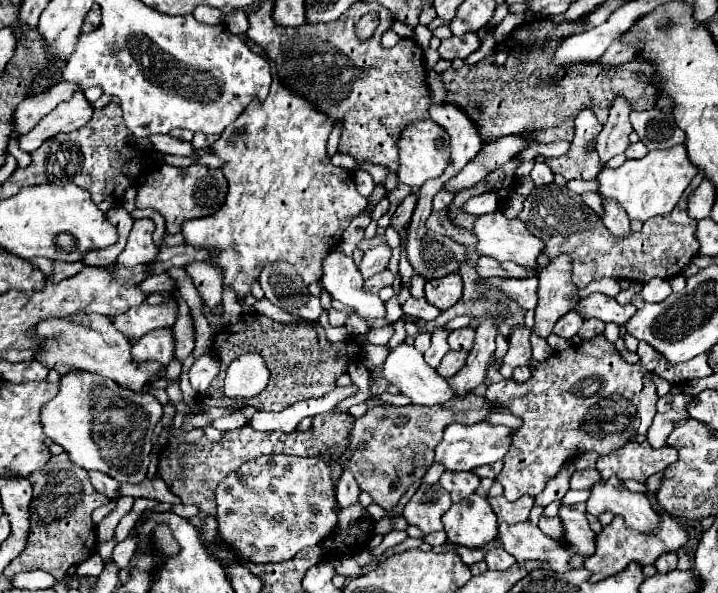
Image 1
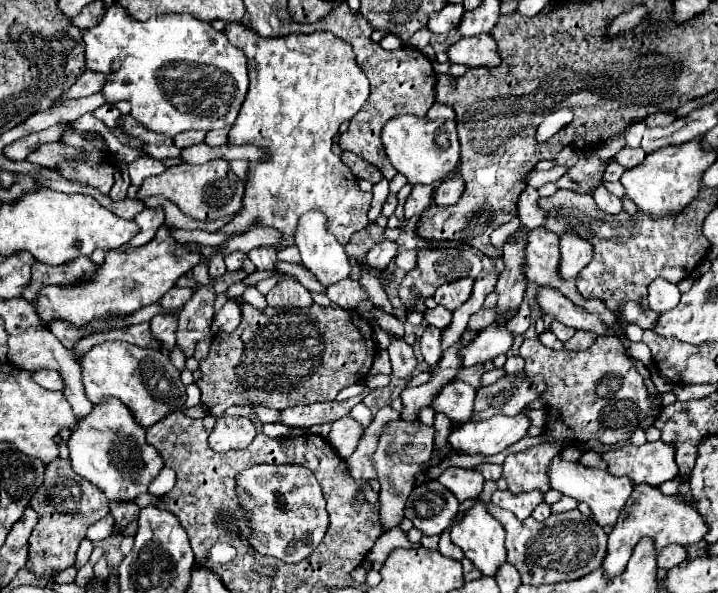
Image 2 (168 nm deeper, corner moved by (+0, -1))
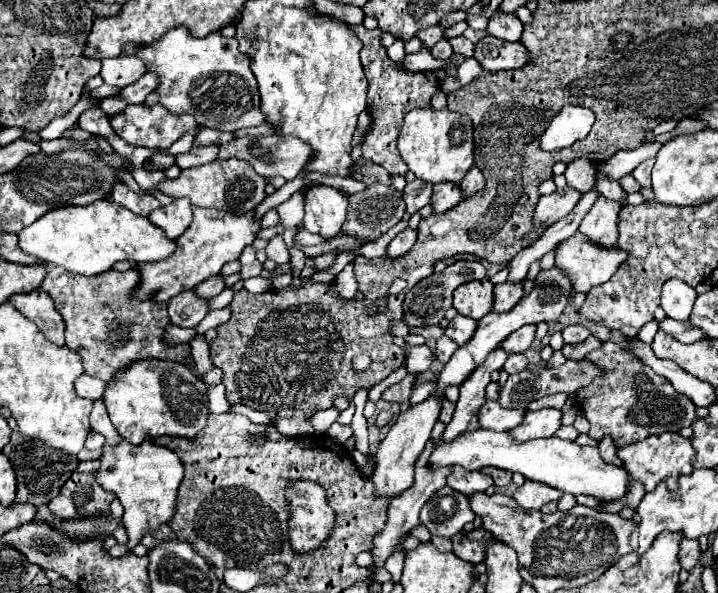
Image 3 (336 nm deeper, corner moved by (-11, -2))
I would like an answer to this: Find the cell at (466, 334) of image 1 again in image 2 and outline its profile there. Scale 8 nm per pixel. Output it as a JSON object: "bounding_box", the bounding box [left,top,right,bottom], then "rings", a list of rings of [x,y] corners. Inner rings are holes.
{"bounding_box":[468,305,496,331],"rings":[[[496,305],[494,307],[486,307],[478,313],[474,313],[470,317],[470,323],[468,323],[468,329],[474,329],[474,331],[482,331],[484,327],[492,325],[496,321]]]}

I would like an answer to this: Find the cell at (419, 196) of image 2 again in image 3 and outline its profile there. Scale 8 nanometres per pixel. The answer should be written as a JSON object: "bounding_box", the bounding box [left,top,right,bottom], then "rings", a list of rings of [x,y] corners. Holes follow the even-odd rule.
{"bounding_box":[431,182,463,212],"rings":[[[447,182],[433,186],[433,194],[431,194],[433,212],[447,212],[455,204],[459,204],[459,200],[463,200],[463,194],[461,194],[459,186],[447,184]]]}

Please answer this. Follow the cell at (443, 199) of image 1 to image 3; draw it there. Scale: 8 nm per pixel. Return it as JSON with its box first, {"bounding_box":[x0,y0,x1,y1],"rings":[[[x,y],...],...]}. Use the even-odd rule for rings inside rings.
{"bounding_box":[459,166,485,198],"rings":[[[473,166],[471,172],[467,172],[467,176],[463,178],[463,182],[461,182],[459,186],[461,186],[461,190],[463,190],[463,196],[469,198],[469,196],[477,194],[477,192],[483,188],[483,184],[485,184],[485,178],[483,178],[481,170],[479,170],[477,166]]]}

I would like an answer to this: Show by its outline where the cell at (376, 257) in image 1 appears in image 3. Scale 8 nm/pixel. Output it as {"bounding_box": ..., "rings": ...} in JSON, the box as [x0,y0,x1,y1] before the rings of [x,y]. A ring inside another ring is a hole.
{"bounding_box":[387,228,417,258],"rings":[[[407,228],[407,230],[399,232],[399,234],[391,240],[391,244],[387,246],[387,256],[389,256],[389,258],[399,258],[399,256],[407,254],[407,252],[413,248],[415,240],[417,240],[417,230],[409,230],[409,228]]]}

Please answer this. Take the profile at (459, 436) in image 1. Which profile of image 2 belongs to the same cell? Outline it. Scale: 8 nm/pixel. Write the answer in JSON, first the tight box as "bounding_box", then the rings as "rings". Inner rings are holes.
{"bounding_box":[448,413,530,455],"rings":[[[520,413],[516,417],[492,417],[486,421],[464,423],[448,435],[450,445],[460,453],[470,455],[496,455],[506,447],[520,441],[530,427],[528,415]]]}

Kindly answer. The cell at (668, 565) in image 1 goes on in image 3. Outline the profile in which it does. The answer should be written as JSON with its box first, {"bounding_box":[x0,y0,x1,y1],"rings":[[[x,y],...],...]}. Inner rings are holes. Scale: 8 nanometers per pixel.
{"bounding_box":[679,538,699,572],"rings":[[[687,538],[681,540],[679,562],[681,562],[681,568],[689,570],[689,572],[697,566],[697,562],[699,562],[699,542],[697,540],[687,540]]]}

